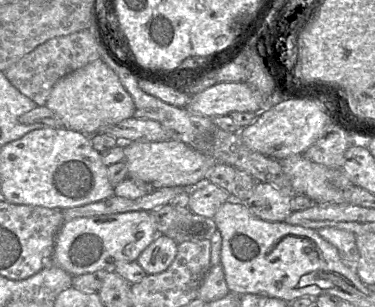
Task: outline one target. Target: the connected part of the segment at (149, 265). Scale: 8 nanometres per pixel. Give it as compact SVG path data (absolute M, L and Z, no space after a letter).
M157 234L153 242L143 250L136 262L148 274L158 274L168 269L174 261L178 244L166 235Z

